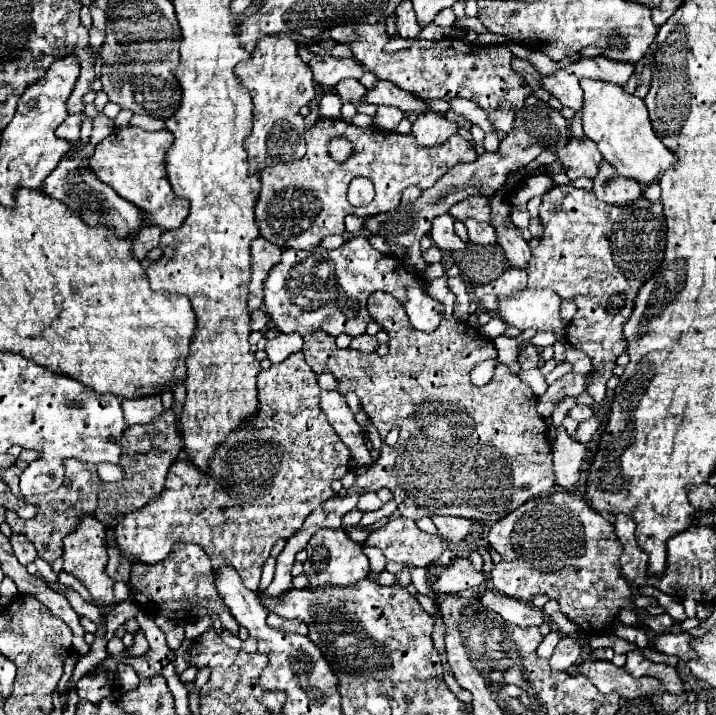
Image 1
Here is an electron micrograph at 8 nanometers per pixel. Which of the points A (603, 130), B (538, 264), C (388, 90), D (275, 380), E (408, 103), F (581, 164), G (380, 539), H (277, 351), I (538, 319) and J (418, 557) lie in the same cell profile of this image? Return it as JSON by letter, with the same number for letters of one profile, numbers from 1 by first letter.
{"A":1,"B":2,"C":3,"D":4,"E":3,"F":5,"G":6,"H":7,"I":8,"J":6}

